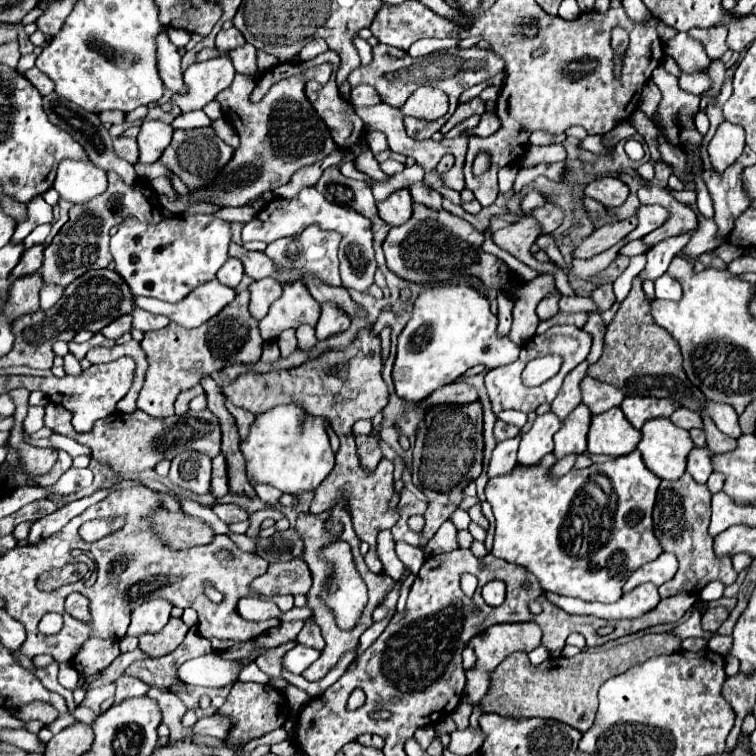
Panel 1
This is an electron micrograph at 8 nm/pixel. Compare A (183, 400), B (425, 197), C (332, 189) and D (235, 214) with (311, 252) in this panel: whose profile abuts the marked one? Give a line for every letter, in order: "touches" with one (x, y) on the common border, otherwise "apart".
A: apart
B: apart
C: apart
D: apart

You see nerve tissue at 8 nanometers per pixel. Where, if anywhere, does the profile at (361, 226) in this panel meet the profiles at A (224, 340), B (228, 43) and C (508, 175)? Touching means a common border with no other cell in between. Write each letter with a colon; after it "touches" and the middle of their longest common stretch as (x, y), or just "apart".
A: apart
B: apart
C: apart

